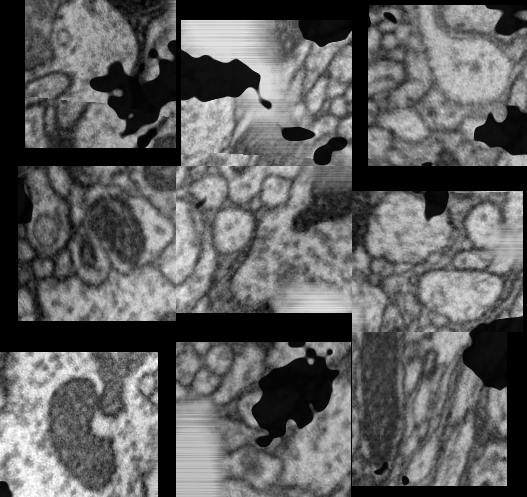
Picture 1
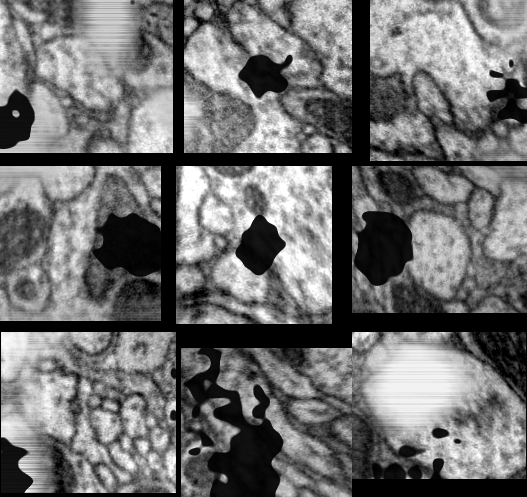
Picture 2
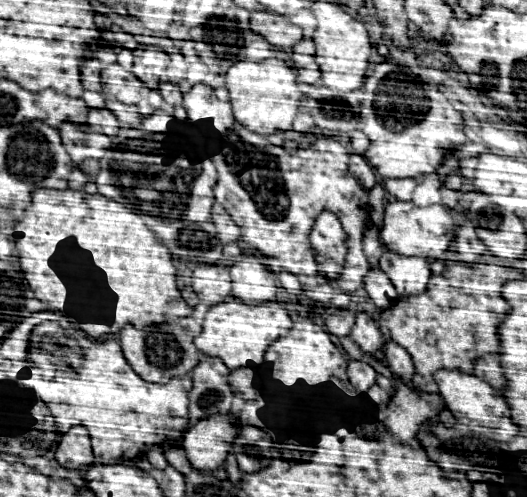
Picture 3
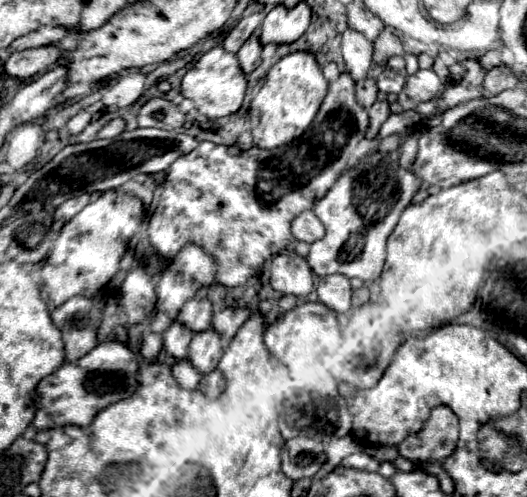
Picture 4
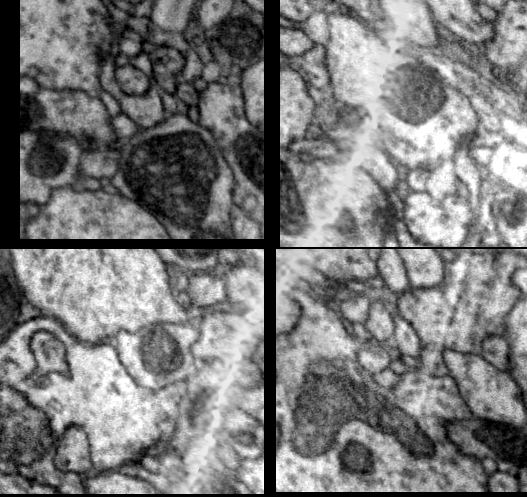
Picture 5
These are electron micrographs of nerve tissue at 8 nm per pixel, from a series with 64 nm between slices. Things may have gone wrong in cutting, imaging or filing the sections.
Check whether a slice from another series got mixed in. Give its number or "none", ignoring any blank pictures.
none

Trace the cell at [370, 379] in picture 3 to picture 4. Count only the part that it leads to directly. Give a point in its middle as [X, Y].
[206, 348]

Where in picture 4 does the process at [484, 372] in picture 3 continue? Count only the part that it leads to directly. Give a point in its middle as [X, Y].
[78, 319]

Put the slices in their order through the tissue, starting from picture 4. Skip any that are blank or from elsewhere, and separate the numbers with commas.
4, 1, 2, 5, 3

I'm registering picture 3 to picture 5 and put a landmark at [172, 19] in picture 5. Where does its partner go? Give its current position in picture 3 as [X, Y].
[155, 20]

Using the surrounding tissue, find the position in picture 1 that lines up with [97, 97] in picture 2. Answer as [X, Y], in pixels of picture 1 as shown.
[309, 463]

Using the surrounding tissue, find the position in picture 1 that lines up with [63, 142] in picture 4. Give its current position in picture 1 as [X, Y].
[413, 424]

